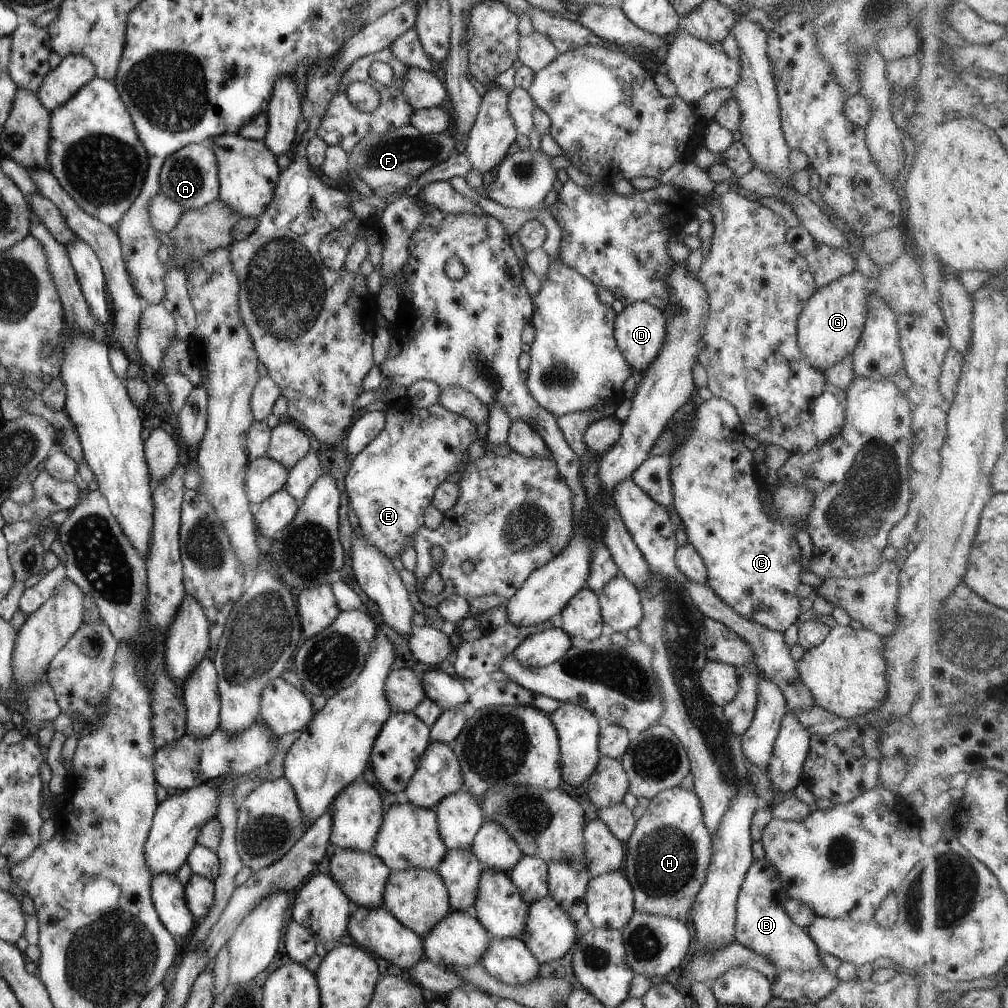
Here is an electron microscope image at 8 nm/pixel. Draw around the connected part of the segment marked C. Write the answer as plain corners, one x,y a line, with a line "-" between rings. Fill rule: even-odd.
712,397
706,402
698,401
696,410
694,414
691,415
690,420
680,420
680,422
676,422
676,420
671,419
668,422
667,429
672,430
672,432
676,434
682,434
682,436
680,436
682,444
678,444
669,455
670,458
672,458
672,474
670,478
672,478
673,505
671,509
678,514
681,522
686,527
688,541
696,550
699,550
700,558
702,558
702,562
704,562
704,566
707,569
706,585
712,588
716,596
718,596
724,604
728,604
736,614
740,614
740,616
744,616
744,618
750,618
752,622
756,622
756,624
760,624
760,626
764,626
764,628
768,628
768,630
772,630
772,632
780,632
783,634
790,625
797,623
798,616
801,614
801,599
798,598
797,591
801,583
799,574
802,570
802,554
801,548
796,540
795,530
798,527
806,530
808,512
812,510
812,504
814,504
814,490
806,488
806,486
800,484
800,482
798,482
798,484
796,484
796,482
780,482
778,486
770,485
764,487
763,480
759,477
758,473
754,472
753,466
756,463
754,462
753,452
744,445
746,433
740,422
738,412
732,404
725,402
723,399
-
764,489
768,489
768,493
772,496
772,504
778,514
776,517
764,511
765,507
763,501
760,499
760,494

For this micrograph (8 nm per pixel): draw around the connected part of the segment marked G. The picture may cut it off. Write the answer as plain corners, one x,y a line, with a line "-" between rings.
853,271
817,289
805,303
798,318
797,342
808,366
826,372
828,368
853,354
864,331
871,285
871,277
866,278
866,275

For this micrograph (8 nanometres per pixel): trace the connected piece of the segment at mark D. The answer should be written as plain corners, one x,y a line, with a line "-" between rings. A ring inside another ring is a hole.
634,302
624,307
624,310
616,316
614,331
618,348
624,354
624,359
636,375
639,375
646,371
652,360
660,354
660,348
664,346
668,334
667,314
648,302

